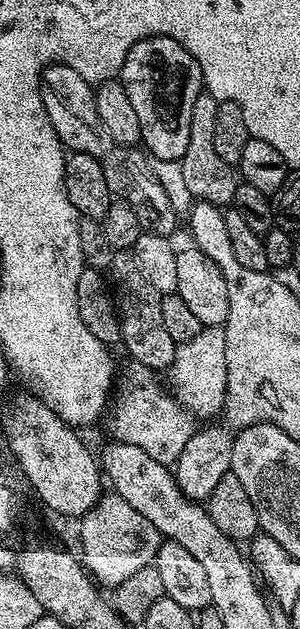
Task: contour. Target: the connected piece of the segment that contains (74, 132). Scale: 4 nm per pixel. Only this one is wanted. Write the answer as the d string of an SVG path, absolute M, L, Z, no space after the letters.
M65 64L48 65L40 75L40 93L46 114L50 118L50 126L54 126L54 134L58 134L61 144L68 152L81 152L102 158L114 147L110 130L106 130L106 126L102 126L102 118L98 118L93 85L82 78L78 70Z

